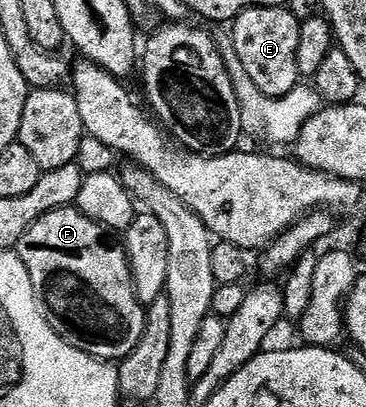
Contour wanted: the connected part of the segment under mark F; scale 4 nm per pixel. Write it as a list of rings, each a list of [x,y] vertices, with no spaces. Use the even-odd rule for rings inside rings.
[[[76,205],[64,206],[47,212],[23,236],[16,246],[16,252],[23,260],[35,288],[35,296],[47,324],[55,328],[67,344],[101,358],[104,362],[120,363],[139,344],[145,327],[146,307],[142,306],[133,287],[129,257],[122,239],[114,236],[106,226],[83,216]]]

